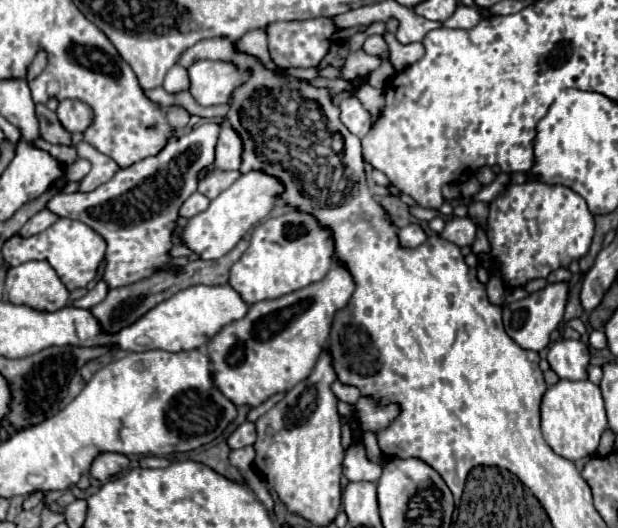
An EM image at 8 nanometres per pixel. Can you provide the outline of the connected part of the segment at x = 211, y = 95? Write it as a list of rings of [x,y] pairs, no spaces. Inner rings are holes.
[[[195,61],[189,69],[191,95],[203,107],[229,103],[233,89],[251,77],[251,69],[241,69],[231,61]]]

